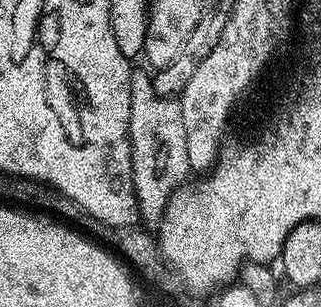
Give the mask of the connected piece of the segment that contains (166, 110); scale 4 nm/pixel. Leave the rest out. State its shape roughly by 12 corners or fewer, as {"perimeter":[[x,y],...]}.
{"perimeter":[[130,72],[130,160],[138,217],[162,222],[187,182],[177,98]]}

